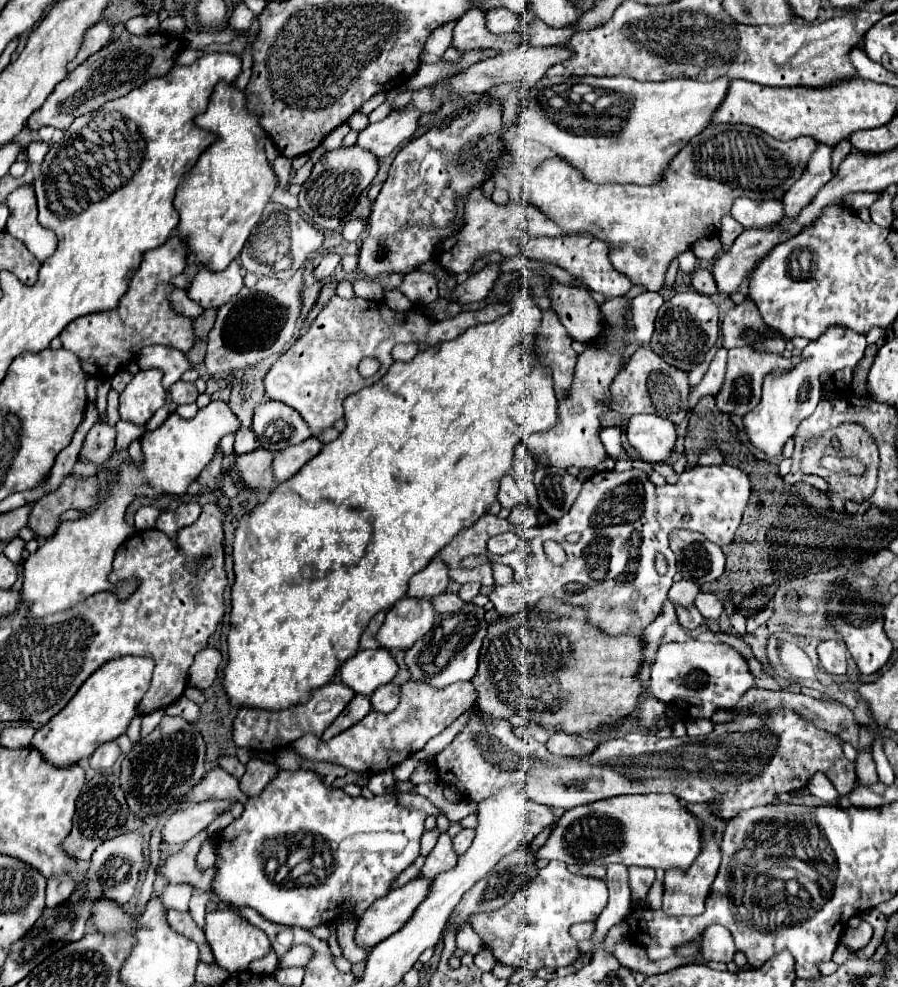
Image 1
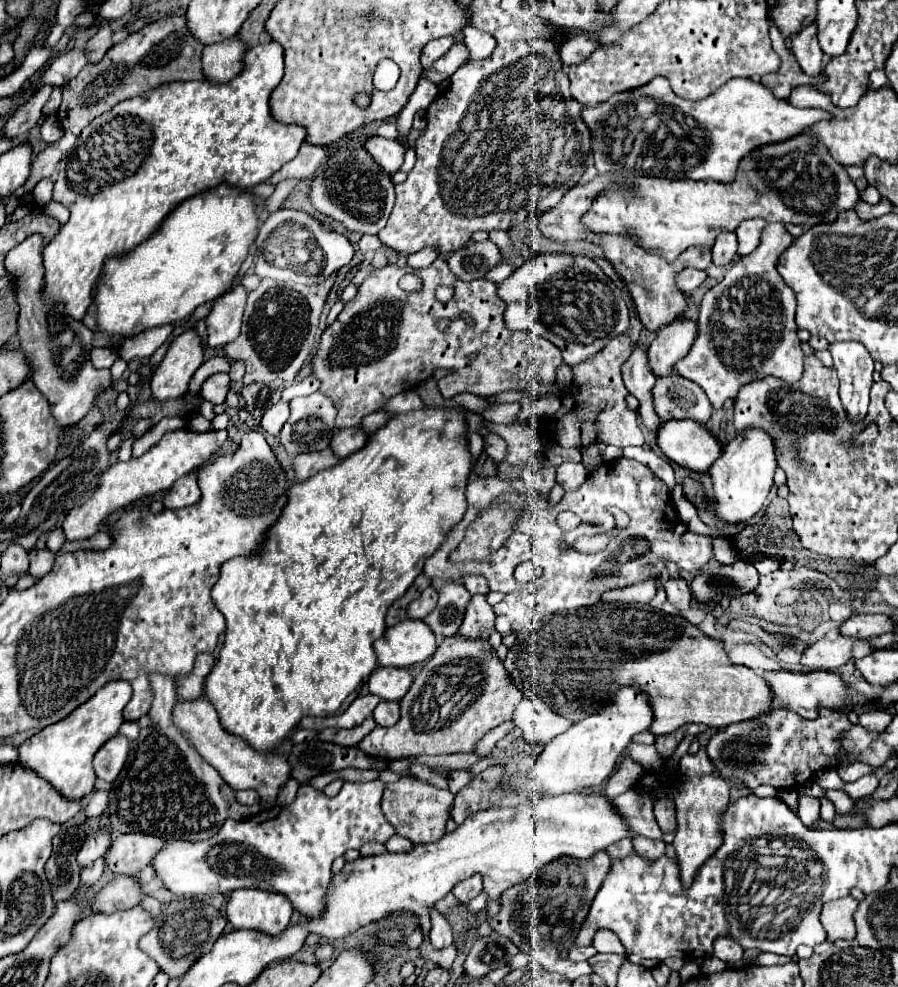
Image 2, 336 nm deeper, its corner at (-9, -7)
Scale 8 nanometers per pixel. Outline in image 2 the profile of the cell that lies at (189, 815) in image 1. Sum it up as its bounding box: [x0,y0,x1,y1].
[104,834,166,876]

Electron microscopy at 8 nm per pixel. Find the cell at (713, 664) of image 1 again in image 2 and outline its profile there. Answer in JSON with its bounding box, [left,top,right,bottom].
[766,670,868,720]

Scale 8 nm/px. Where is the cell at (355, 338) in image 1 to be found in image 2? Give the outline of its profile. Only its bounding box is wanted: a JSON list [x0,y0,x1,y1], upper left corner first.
[310,258,562,430]

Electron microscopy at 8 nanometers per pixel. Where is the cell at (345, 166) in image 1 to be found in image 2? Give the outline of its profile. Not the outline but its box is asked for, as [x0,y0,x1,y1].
[364,136,404,176]

